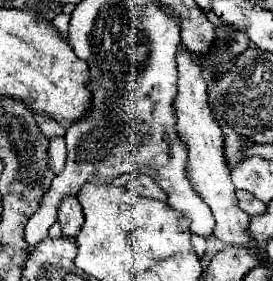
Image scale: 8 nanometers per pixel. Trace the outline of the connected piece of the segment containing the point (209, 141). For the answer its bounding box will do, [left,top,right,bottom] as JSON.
[174,52,252,246]

